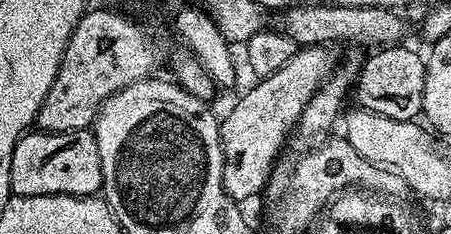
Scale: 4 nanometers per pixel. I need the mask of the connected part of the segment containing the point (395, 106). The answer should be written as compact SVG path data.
M403 44L391 47L380 47L365 65L361 64L358 76L354 82L354 97L357 97L359 108L369 109L378 115L386 115L386 119L402 119L403 121L416 121L421 116L424 107L424 88L426 87L426 64L423 56L419 57L412 49L403 49Z

